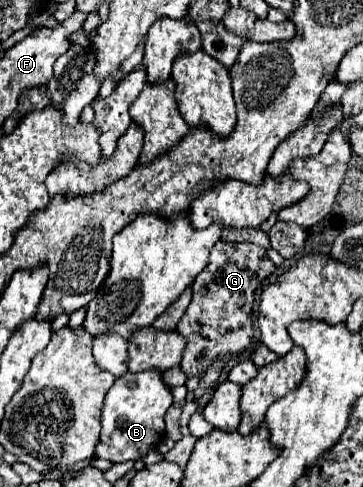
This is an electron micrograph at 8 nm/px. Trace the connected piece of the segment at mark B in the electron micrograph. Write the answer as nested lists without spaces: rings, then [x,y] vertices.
[[[147,370],[143,374],[131,374],[117,378],[109,388],[103,414],[101,414],[101,442],[95,448],[97,458],[105,458],[109,462],[125,462],[125,460],[141,460],[147,452],[157,446],[165,436],[165,412],[173,404],[171,390],[165,386],[163,378],[155,370]]]

